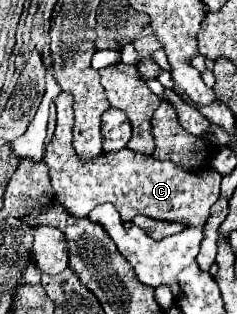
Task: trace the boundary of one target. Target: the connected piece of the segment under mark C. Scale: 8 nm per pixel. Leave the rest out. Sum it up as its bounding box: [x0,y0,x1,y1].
[43,92,221,228]

